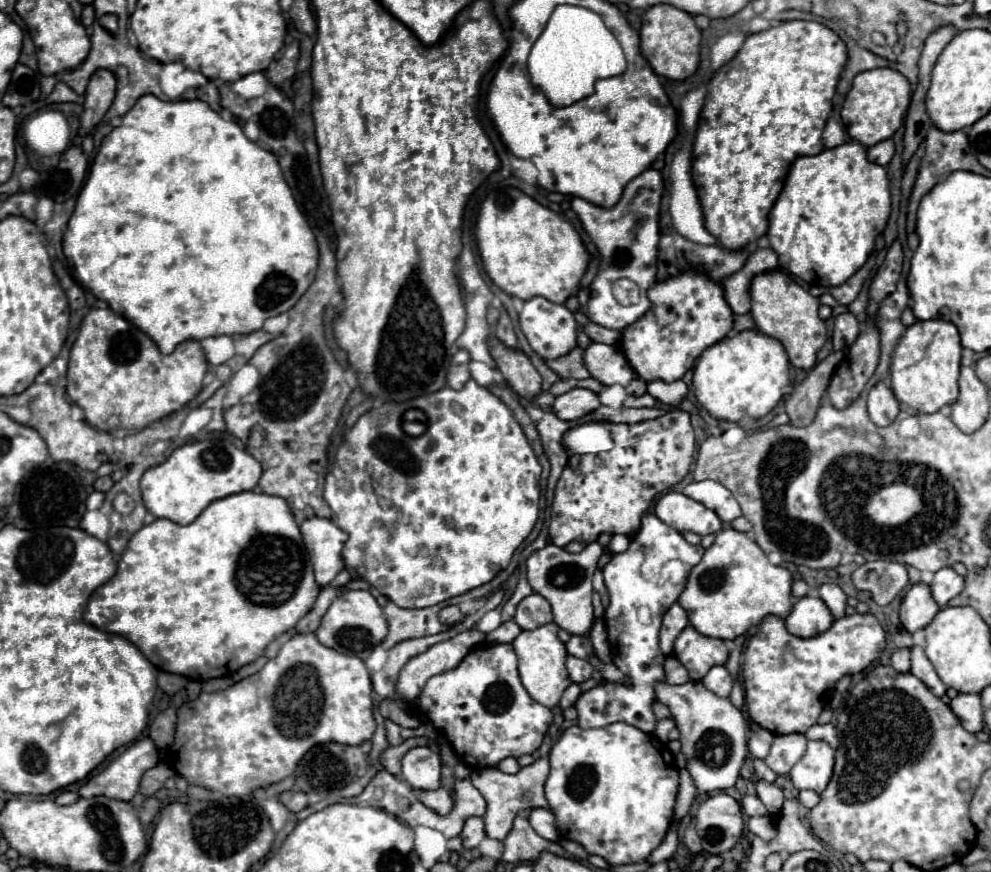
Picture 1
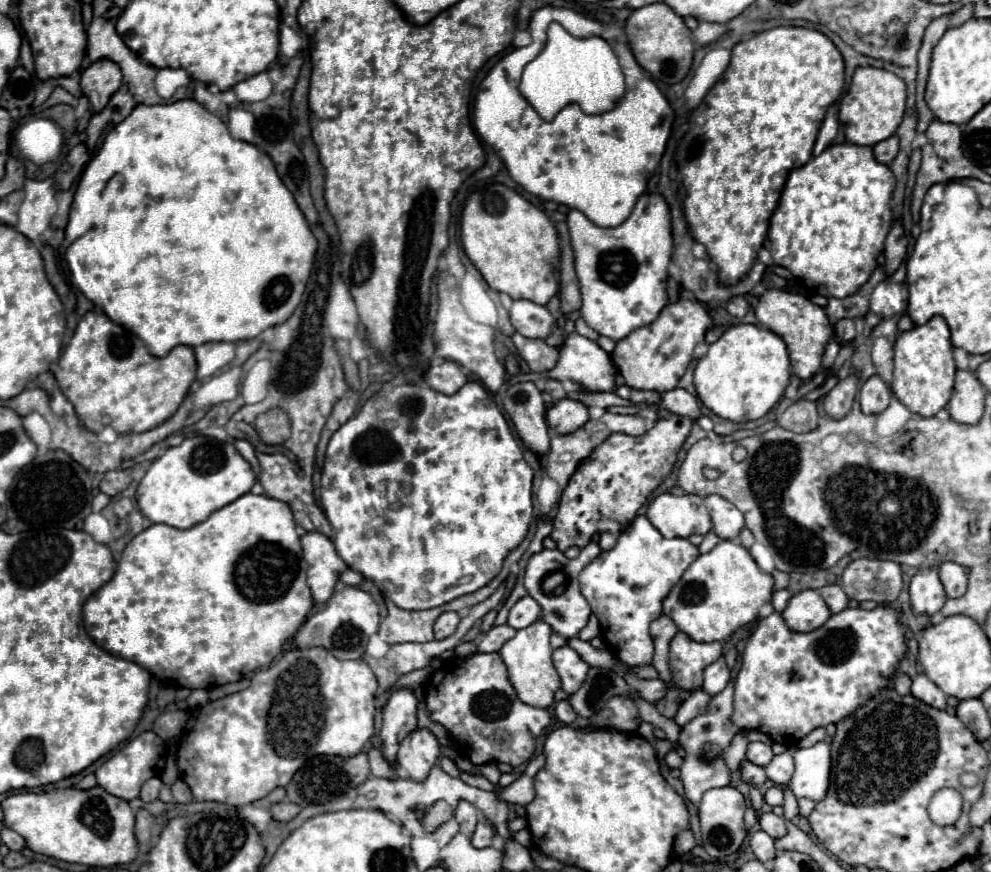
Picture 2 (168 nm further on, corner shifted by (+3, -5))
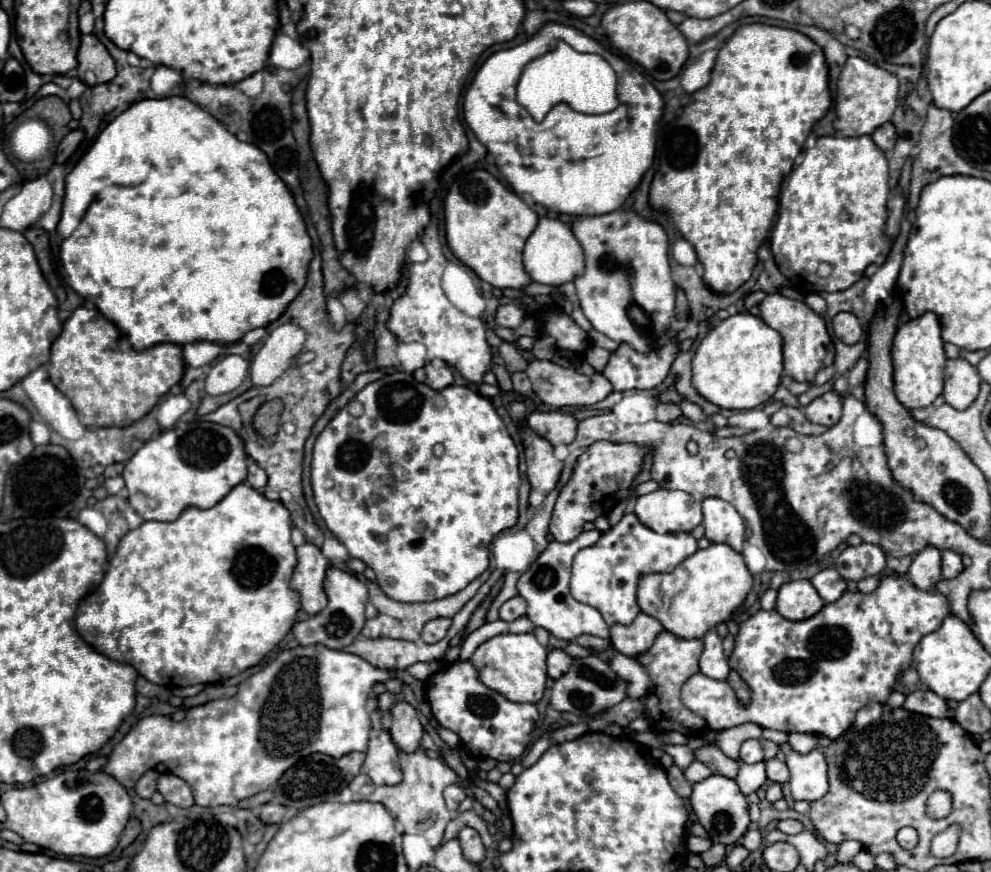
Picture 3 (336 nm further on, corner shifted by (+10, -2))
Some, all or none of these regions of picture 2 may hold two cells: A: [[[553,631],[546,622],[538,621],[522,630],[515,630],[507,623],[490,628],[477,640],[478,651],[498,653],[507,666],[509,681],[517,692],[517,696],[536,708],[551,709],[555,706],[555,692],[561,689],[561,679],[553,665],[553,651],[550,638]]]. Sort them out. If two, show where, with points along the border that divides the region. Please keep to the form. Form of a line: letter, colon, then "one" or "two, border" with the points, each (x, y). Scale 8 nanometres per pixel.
A: two, border (517, 630), (507, 641), (498, 652)

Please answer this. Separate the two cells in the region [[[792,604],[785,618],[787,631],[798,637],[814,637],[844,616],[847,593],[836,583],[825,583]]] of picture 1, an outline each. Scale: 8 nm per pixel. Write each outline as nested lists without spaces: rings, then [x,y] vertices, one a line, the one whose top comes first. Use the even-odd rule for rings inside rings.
[[[825,583],[819,585],[815,589],[815,593],[820,596],[823,603],[826,603],[835,619],[844,616],[847,607],[847,593],[839,585],[836,583]]]
[[[815,592],[792,601],[793,606],[785,618],[787,631],[798,637],[814,637],[828,630],[835,621],[830,609]]]

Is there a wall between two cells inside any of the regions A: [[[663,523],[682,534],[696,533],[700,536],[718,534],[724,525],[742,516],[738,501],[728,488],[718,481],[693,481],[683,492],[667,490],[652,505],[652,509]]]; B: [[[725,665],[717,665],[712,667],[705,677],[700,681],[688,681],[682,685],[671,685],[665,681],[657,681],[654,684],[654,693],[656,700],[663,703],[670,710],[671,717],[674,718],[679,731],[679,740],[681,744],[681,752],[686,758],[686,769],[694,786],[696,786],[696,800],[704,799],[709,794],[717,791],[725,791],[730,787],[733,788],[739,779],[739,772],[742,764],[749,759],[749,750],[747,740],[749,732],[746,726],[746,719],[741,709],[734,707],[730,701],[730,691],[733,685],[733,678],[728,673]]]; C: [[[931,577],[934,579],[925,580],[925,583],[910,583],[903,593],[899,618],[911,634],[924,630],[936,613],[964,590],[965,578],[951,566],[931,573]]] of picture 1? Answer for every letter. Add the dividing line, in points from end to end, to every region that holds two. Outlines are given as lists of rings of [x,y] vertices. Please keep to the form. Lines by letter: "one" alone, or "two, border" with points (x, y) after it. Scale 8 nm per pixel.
A: two, border (682, 492), (709, 508), (724, 524)
B: two, border (700, 682), (715, 694), (728, 698)
C: two, border (928, 581), (930, 593), (941, 607)

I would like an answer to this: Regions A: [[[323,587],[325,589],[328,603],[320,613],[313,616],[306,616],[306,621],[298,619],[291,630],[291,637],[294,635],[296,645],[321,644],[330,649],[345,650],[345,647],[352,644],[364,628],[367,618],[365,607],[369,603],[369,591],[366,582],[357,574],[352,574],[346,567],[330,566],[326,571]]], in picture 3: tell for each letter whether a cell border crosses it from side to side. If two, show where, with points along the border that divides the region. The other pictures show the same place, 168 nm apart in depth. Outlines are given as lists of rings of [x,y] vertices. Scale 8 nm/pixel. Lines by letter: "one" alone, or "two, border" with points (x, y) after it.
A: one

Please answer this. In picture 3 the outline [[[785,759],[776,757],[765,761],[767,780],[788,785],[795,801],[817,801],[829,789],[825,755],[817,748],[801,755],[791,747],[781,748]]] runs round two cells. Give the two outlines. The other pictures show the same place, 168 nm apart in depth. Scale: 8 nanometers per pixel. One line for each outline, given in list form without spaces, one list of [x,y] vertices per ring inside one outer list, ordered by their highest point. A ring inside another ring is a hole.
[[[791,747],[781,748],[790,771],[789,788],[795,801],[817,801],[829,789],[829,778],[825,755],[817,748],[801,755]]]
[[[776,757],[765,761],[766,763],[766,774],[767,780],[770,782],[781,783],[783,785],[788,785],[790,781],[790,771],[788,764],[785,760],[780,760]]]

